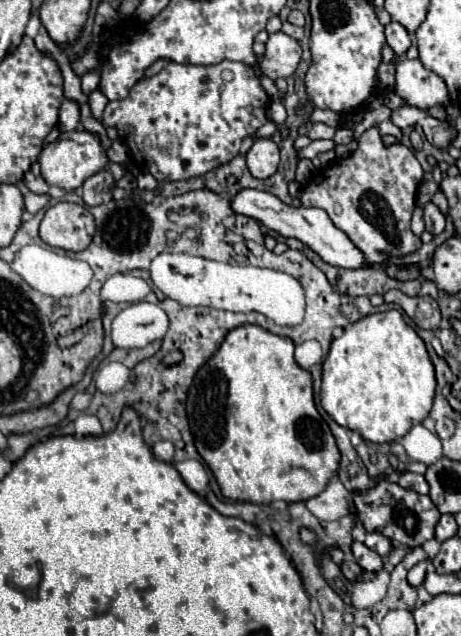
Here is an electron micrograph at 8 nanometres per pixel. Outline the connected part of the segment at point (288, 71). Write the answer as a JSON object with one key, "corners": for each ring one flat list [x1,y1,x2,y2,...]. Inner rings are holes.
{"corners":[[277,31,269,35,267,41,267,51,265,59,261,61,261,73,269,79,279,79,279,77,289,77,295,73,297,65,301,61,301,47,299,43,289,37,283,31]]}

